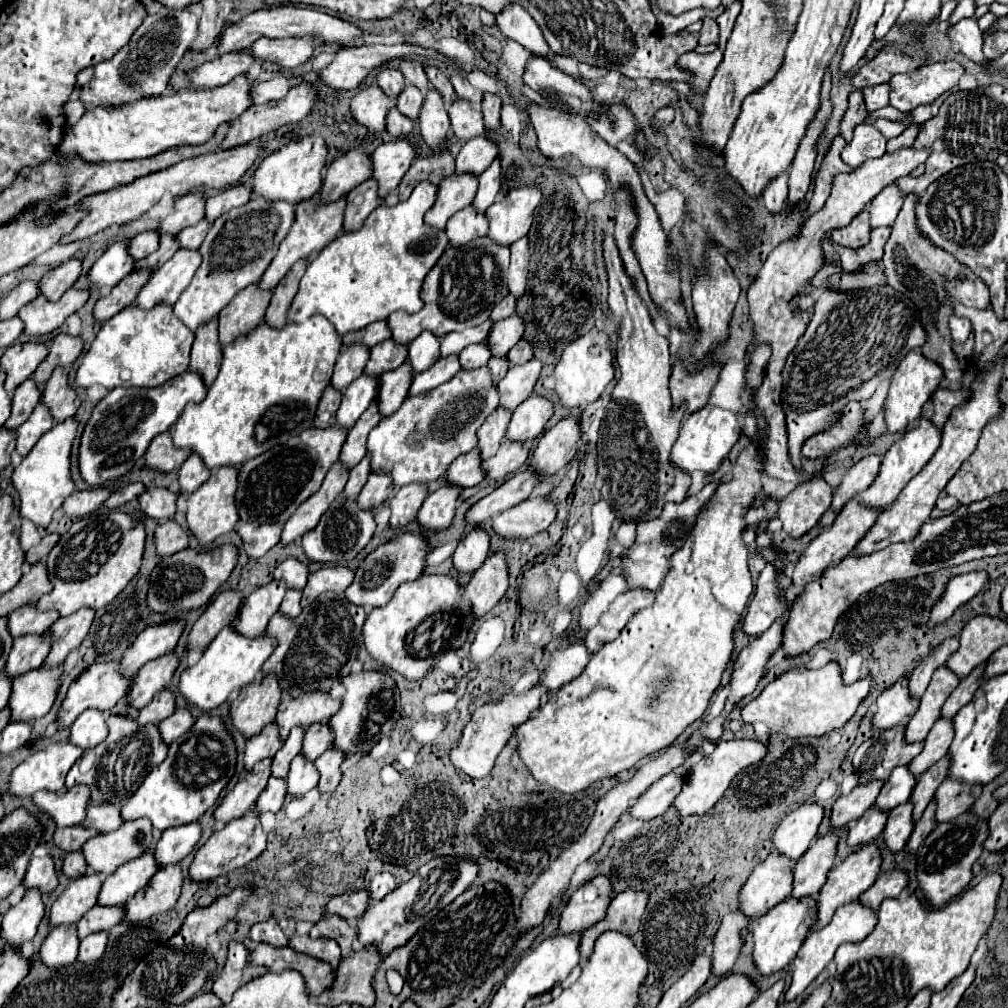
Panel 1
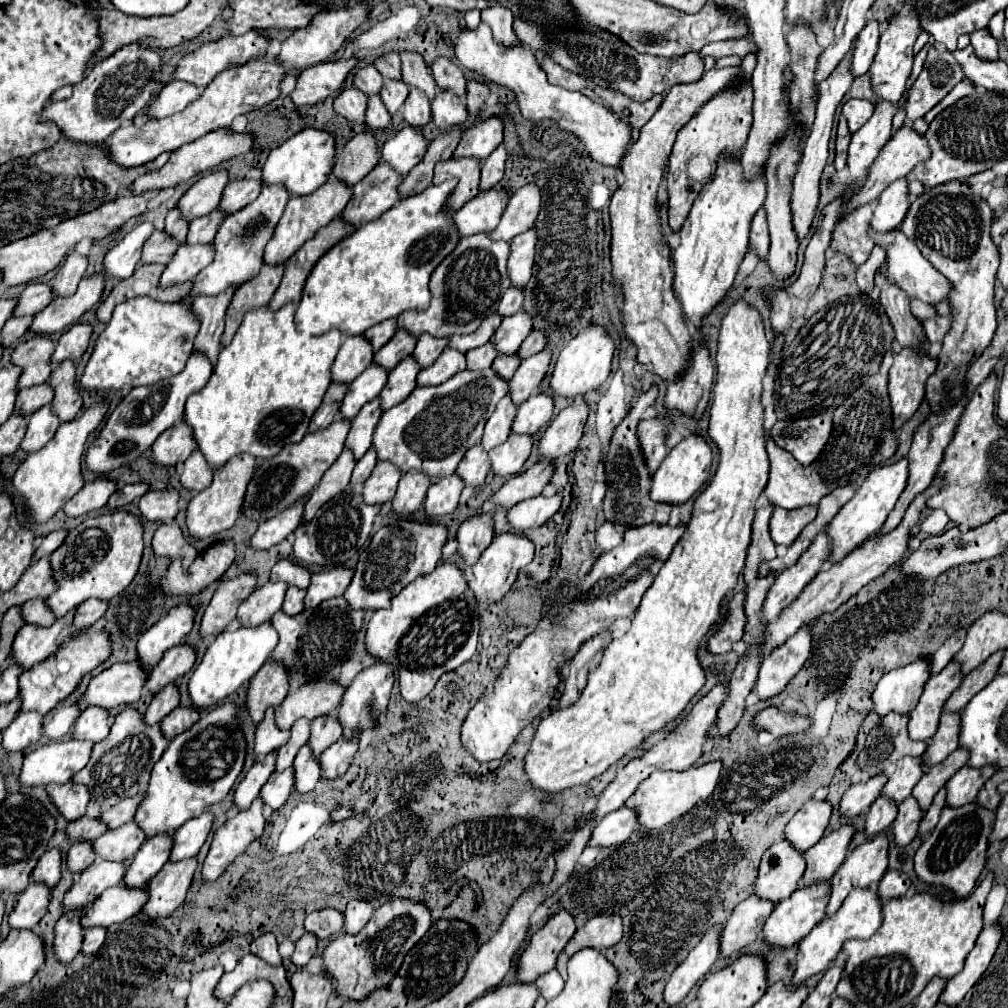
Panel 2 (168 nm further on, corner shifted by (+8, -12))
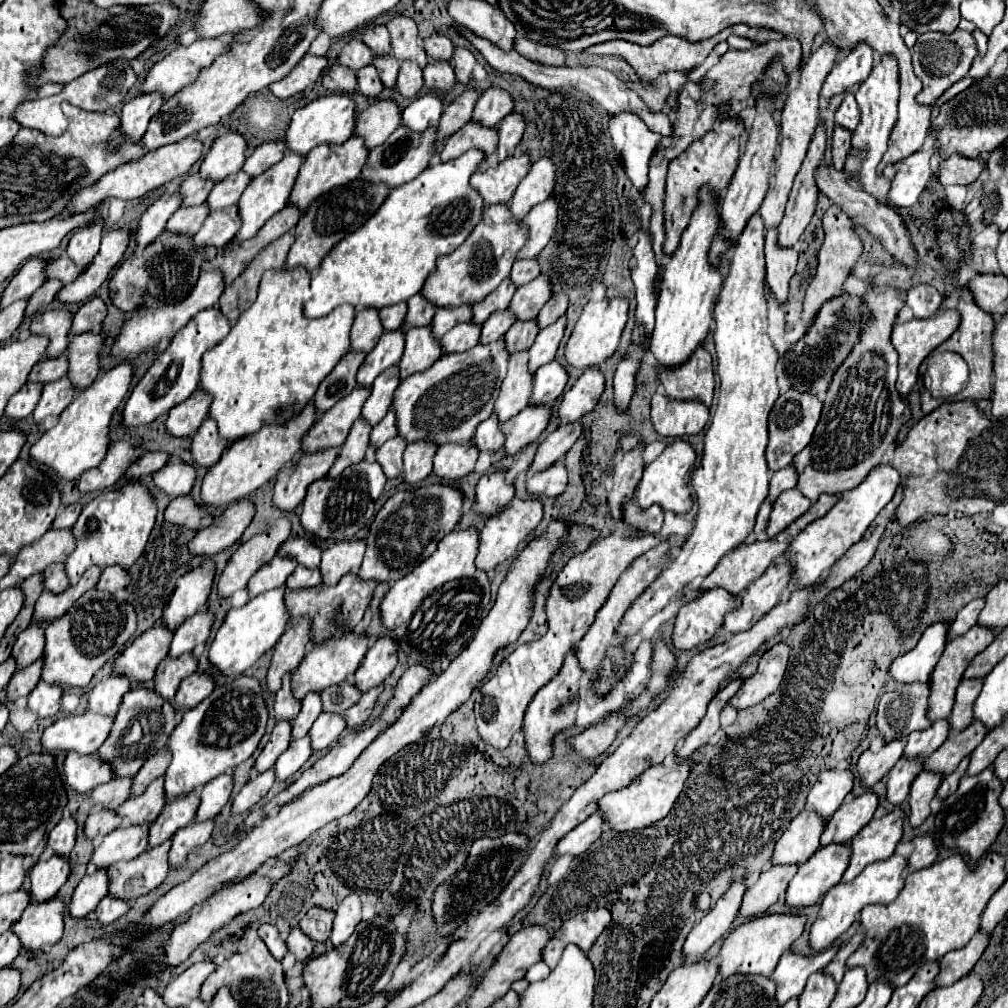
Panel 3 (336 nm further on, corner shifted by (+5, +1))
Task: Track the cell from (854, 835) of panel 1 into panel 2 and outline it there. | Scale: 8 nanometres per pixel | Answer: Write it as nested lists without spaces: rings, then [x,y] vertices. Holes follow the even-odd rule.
[[[880,796],[870,806],[870,810],[864,814],[864,834],[868,838],[878,836],[884,828],[888,828],[894,822],[896,812],[898,812],[898,808],[894,806],[894,802],[890,802],[884,796]]]

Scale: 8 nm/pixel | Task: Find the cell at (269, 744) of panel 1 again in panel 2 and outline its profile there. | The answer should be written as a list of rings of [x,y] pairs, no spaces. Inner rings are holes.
[[[274,708],[266,710],[264,720],[256,728],[256,738],[254,738],[254,756],[264,758],[270,752],[276,752],[280,746],[284,746],[290,738],[288,730],[278,730],[274,724]]]

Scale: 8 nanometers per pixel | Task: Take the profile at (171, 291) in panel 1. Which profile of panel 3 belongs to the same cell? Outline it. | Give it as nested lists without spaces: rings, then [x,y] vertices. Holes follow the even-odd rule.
[[[225,207],[221,211],[213,211],[203,227],[199,229],[199,233],[195,235],[195,245],[197,247],[207,247],[207,245],[215,245],[221,247],[227,241],[233,239],[233,235],[237,235],[241,227],[241,217],[239,217],[239,207]]]

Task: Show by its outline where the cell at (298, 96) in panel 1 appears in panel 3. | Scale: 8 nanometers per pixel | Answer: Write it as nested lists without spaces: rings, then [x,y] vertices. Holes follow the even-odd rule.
[[[187,137],[179,143],[173,145],[165,145],[157,151],[145,151],[145,155],[141,159],[135,159],[133,163],[123,163],[121,167],[109,171],[107,175],[103,175],[97,183],[93,183],[93,187],[85,187],[85,191],[77,191],[77,195],[73,195],[73,201],[69,201],[69,207],[61,213],[61,215],[77,215],[77,213],[85,213],[89,209],[93,209],[95,205],[99,205],[105,199],[137,199],[143,197],[147,191],[153,191],[157,187],[161,187],[163,183],[185,175],[191,165],[201,157],[201,149],[203,145],[195,139],[195,137]]]

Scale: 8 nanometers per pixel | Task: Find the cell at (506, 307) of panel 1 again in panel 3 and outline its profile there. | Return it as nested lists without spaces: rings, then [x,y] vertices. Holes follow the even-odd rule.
[[[517,259],[513,263],[513,269],[511,269],[511,279],[517,287],[521,287],[521,285],[529,283],[531,279],[535,279],[539,273],[541,273],[541,269],[539,269],[537,259],[525,259],[525,261]]]

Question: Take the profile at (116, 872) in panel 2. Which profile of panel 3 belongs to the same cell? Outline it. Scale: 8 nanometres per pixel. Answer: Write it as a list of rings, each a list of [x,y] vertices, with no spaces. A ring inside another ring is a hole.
[[[121,825],[101,839],[91,861],[97,867],[109,867],[115,861],[135,859],[147,849],[149,825]]]

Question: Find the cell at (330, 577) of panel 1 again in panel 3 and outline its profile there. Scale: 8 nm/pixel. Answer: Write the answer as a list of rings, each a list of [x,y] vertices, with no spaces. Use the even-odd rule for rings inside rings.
[[[351,539],[351,541],[337,541],[331,547],[323,551],[321,559],[321,573],[325,585],[335,585],[343,575],[359,569],[365,553],[365,541],[363,539]]]

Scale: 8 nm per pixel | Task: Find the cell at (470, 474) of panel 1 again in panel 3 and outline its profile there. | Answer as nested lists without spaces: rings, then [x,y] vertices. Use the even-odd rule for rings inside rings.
[[[493,413],[485,423],[481,423],[475,431],[475,437],[473,437],[475,445],[479,447],[479,451],[499,451],[505,443],[505,435],[501,435],[501,429],[499,429],[499,419],[497,415]]]

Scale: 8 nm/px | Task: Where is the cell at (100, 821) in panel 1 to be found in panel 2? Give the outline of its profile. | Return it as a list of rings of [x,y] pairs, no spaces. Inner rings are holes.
[[[138,794],[134,798],[124,798],[120,804],[112,806],[108,812],[102,812],[100,820],[108,826],[108,830],[120,828],[122,824],[126,824],[126,822],[130,822],[134,818],[134,812],[136,812],[142,798],[144,798],[144,794]]]

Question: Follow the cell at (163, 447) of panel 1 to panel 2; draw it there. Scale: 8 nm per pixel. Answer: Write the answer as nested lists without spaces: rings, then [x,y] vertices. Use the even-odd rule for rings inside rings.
[[[180,422],[158,436],[158,440],[152,446],[150,462],[166,468],[176,466],[178,462],[184,462],[194,448],[196,444],[192,438],[192,430],[186,428],[184,422]]]

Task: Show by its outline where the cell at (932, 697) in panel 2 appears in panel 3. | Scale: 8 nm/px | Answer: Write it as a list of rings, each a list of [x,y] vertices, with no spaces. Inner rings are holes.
[[[975,625],[971,627],[965,635],[959,635],[957,639],[951,639],[935,667],[935,671],[931,673],[931,697],[929,697],[929,719],[931,721],[937,721],[937,719],[947,719],[951,715],[951,709],[953,709],[953,697],[955,697],[955,691],[957,691],[957,685],[959,681],[963,679],[963,673],[967,669],[967,665],[971,663],[971,659],[981,653],[987,645],[993,643],[993,639],[997,637],[997,631],[995,629],[987,629],[987,627],[981,627],[981,625]]]

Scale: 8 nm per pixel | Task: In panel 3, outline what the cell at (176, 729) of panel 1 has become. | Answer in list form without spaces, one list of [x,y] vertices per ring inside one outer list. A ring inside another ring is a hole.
[[[193,673],[179,685],[175,709],[191,709],[199,705],[215,689],[215,679],[209,673]]]

